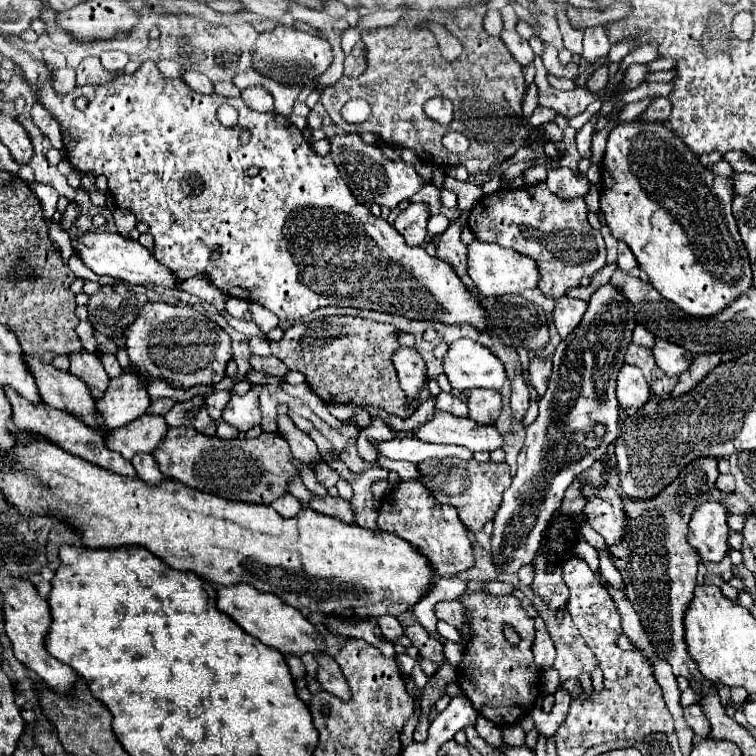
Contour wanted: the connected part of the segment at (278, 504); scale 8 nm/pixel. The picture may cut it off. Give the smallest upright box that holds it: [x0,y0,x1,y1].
[272,494,302,518]

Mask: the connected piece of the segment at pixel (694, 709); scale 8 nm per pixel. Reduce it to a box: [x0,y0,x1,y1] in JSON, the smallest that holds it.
[684,704,710,738]

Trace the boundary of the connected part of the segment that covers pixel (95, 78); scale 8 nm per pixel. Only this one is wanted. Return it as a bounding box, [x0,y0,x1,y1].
[76,56,140,84]

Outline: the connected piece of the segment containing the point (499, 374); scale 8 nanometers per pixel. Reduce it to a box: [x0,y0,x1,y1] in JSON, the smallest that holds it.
[444,338,506,390]

